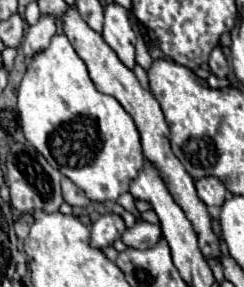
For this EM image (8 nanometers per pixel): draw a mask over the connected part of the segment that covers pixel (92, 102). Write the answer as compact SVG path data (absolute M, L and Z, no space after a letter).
M56 34L50 46L28 62L28 70L18 90L18 112L24 136L54 168L58 168L82 192L86 192L92 202L114 202L120 194L128 192L130 182L138 176L144 164L136 124L114 96L106 96L96 90L94 82L88 76L84 60L76 54L74 46L64 34Z

